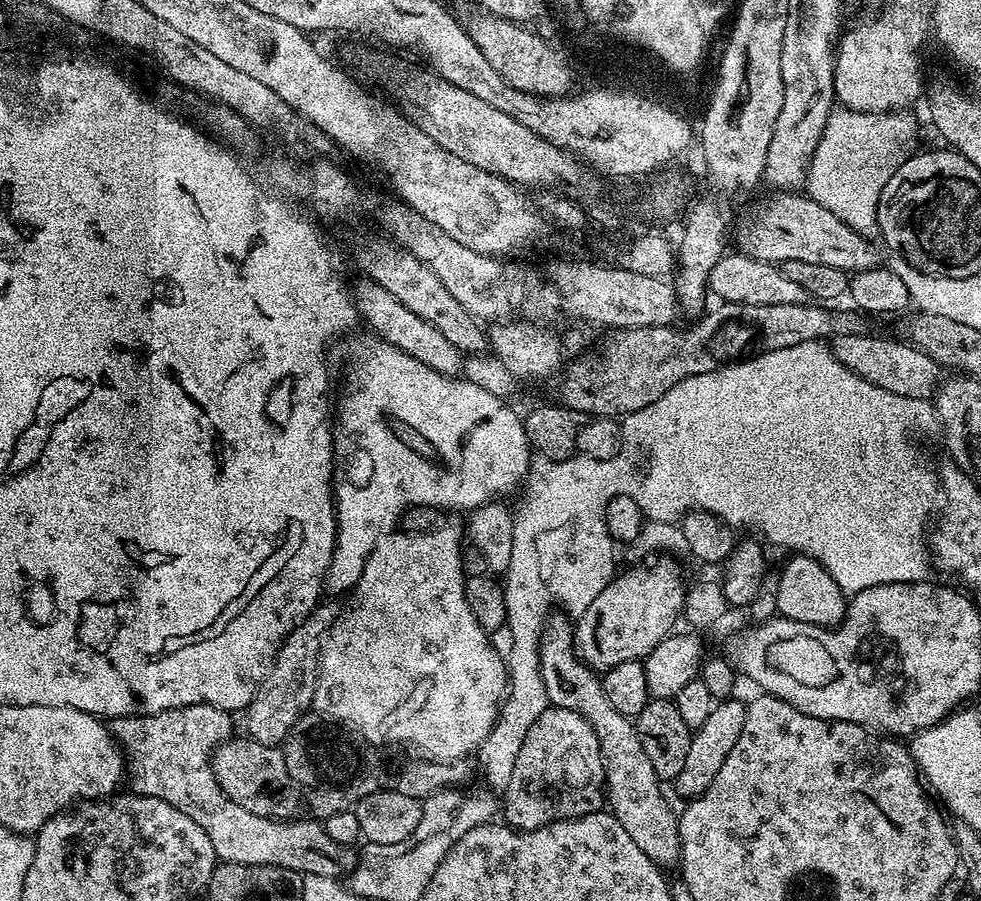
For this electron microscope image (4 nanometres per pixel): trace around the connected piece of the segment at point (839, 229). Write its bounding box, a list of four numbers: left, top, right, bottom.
[736,192,878,272]

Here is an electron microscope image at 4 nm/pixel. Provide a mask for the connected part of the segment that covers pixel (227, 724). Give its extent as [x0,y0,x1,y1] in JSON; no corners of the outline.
[110,704,358,878]

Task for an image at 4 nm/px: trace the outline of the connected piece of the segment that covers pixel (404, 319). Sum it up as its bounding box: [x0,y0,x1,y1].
[354,278,464,378]

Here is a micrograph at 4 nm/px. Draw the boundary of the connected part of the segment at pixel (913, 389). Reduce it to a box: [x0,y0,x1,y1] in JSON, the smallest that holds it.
[830,334,941,400]

